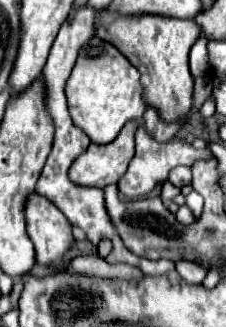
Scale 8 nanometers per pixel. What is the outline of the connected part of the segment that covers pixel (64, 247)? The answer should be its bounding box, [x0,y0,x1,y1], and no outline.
[26,193,74,273]

